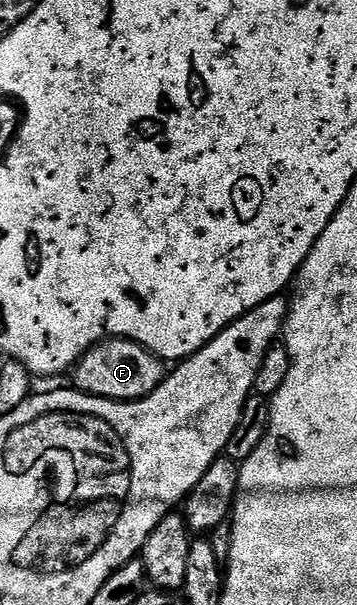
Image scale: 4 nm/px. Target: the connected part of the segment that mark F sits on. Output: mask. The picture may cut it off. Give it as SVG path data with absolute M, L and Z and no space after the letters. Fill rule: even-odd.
M105 338L92 346L71 371L75 389L81 394L93 394L96 398L109 398L115 402L136 402L150 396L163 384L166 377L165 363L151 354L142 344L129 338Z

